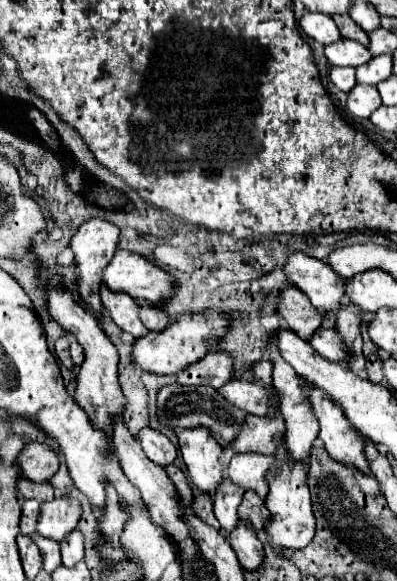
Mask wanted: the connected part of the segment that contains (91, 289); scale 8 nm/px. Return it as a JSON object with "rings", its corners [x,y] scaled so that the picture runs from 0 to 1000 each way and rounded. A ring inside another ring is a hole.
{"rings":[[[227,377],[227,380],[217,380],[196,394],[196,401],[176,415],[176,425],[186,432],[186,453],[196,460],[196,508],[242,539],[257,539],[262,535],[262,528],[252,522],[252,508],[247,508],[252,477],[257,477],[257,466],[267,463],[267,456],[282,449],[282,442],[292,435],[297,401],[302,401],[297,391],[282,387],[282,384],[272,384],[272,380],[262,380],[262,377]]]}

